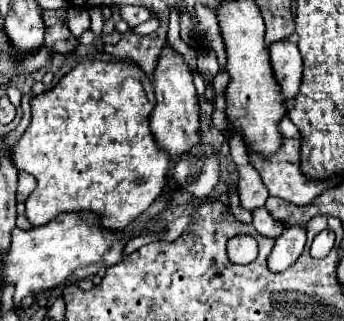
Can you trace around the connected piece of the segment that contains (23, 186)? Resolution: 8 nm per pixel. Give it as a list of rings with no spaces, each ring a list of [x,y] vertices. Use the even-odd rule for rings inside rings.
[[[20,173],[18,175],[18,193],[16,193],[16,199],[24,203],[30,197],[30,193],[34,191],[34,185],[36,185],[34,177],[30,177],[28,173]]]

